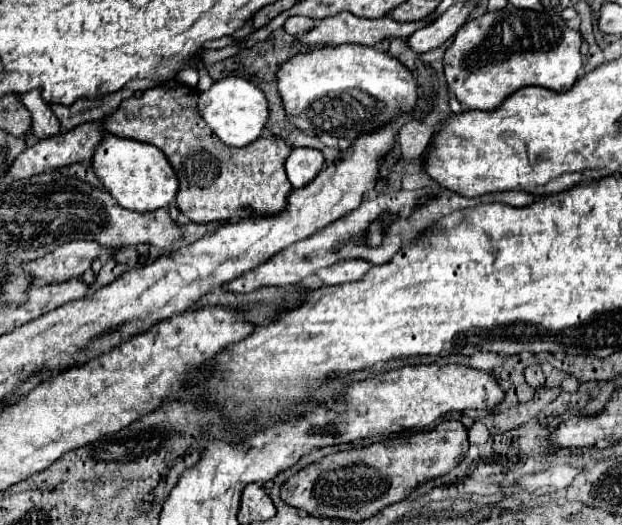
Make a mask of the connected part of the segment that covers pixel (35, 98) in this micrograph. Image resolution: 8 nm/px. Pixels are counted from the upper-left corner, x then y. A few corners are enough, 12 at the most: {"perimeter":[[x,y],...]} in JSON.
{"perimeter":[[40,89],[20,99],[32,115],[38,139],[60,133],[60,121],[42,101]]}

